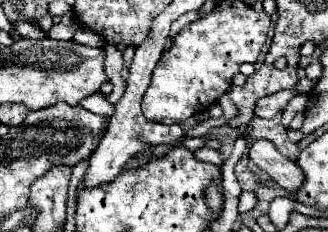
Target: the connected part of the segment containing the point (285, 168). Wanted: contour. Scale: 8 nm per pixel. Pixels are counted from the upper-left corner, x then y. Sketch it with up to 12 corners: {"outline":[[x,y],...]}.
{"outline":[[268,139],[250,145],[248,155],[282,189],[302,185],[300,167]]}

